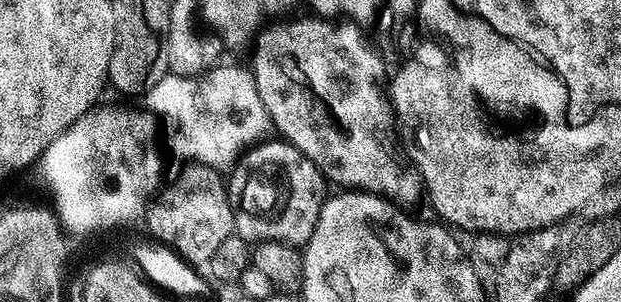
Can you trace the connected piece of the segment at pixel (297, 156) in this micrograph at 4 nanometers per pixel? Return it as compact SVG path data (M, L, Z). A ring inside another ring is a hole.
M266 139L246 150L227 177L229 201L233 204L233 228L244 241L274 241L304 247L319 223L319 211L327 196L327 182L317 164L308 161L295 146L284 139Z

